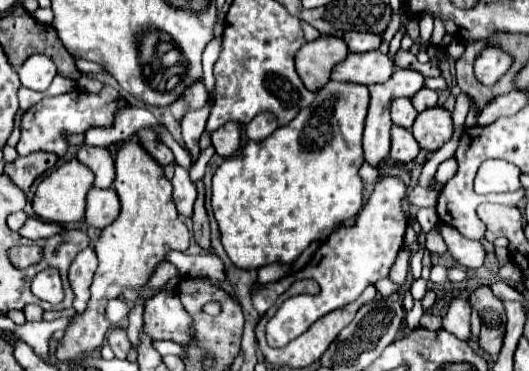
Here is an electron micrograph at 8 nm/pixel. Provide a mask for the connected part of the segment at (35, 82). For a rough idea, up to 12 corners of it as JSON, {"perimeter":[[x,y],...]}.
{"perimeter":[[33,54],[19,68],[25,88],[45,92],[57,76],[55,64]]}

